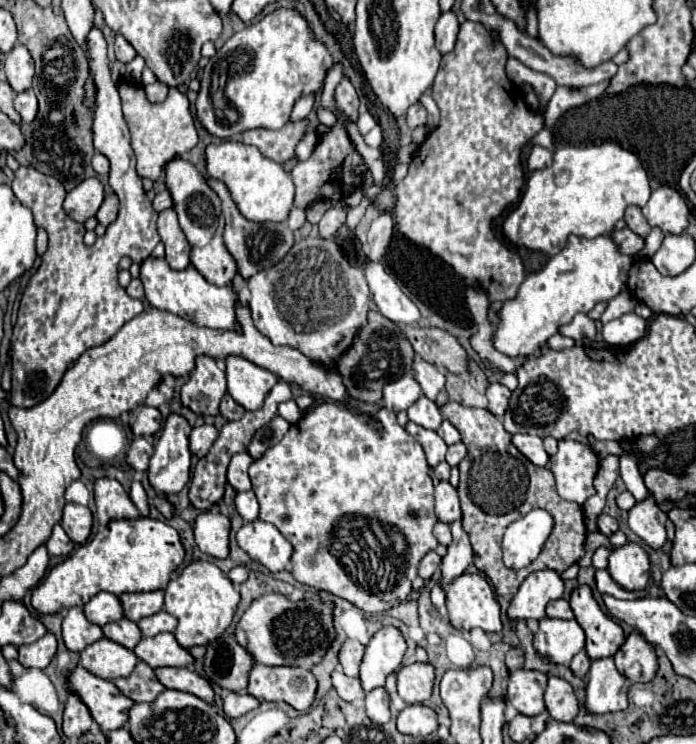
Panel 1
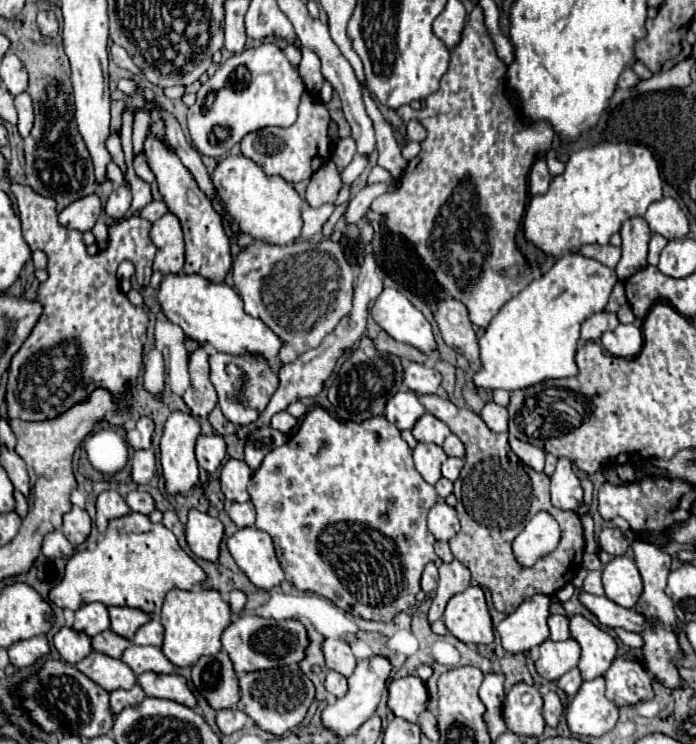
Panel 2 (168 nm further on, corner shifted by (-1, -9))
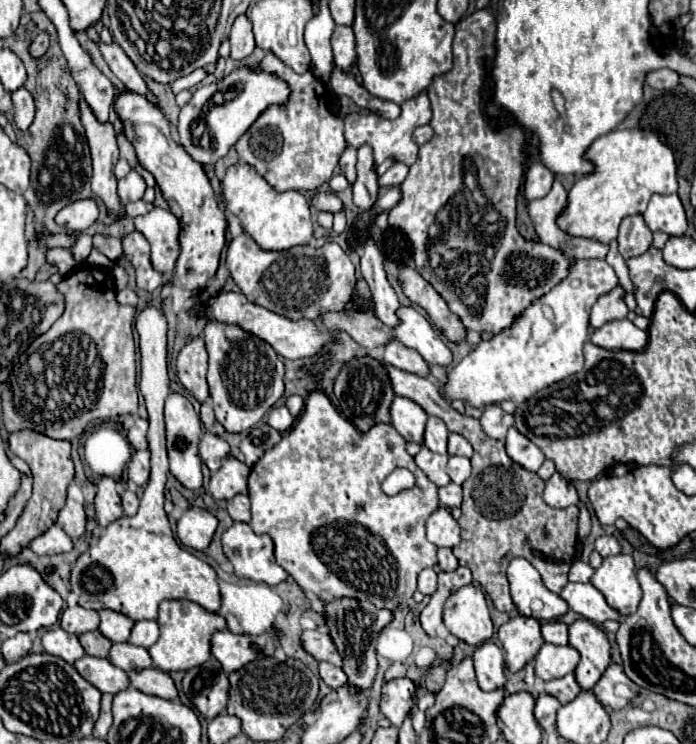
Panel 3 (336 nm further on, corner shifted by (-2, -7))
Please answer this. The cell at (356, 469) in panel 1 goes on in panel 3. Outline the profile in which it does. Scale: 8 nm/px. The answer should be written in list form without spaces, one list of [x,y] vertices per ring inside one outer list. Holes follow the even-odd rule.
[[[324,391],[310,393],[298,425],[256,461],[248,477],[248,491],[252,503],[250,527],[256,533],[272,537],[278,565],[284,567],[306,593],[314,593],[322,601],[352,597],[370,601],[376,607],[396,609],[402,603],[410,603],[418,573],[438,563],[438,547],[430,543],[424,533],[426,519],[438,509],[438,487],[416,467],[406,451],[404,437],[392,425],[378,423],[368,433],[356,431],[356,427],[336,411]],[[398,467],[410,469],[416,485],[410,491],[388,497],[380,483]]]

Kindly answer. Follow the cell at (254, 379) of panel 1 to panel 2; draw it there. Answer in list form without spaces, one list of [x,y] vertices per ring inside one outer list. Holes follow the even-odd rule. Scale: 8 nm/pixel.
[[[213,353],[209,357],[209,365],[211,365],[211,383],[217,389],[219,407],[223,415],[235,425],[253,423],[277,389],[277,373],[271,371],[267,361],[259,355],[255,359],[247,359],[239,355]]]

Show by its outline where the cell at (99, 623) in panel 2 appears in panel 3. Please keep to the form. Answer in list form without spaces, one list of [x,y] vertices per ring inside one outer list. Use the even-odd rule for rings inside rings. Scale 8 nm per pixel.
[[[80,605],[66,607],[60,615],[60,627],[72,635],[82,635],[86,631],[94,631],[94,629],[98,629],[98,625],[100,625],[98,613],[92,609],[84,609]]]

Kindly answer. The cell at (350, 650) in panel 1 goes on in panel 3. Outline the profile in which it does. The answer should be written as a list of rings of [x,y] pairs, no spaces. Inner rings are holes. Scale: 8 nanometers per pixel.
[[[302,631],[302,637],[300,637],[300,645],[304,647],[306,653],[310,653],[316,661],[328,661],[336,667],[340,667],[342,659],[336,651],[336,645],[332,643],[330,635],[326,631]]]

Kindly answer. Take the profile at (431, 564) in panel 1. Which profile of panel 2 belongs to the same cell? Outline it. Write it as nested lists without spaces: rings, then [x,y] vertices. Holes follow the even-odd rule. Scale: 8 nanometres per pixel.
[[[429,563],[427,567],[425,567],[425,571],[423,571],[423,577],[421,577],[421,589],[429,595],[429,593],[433,593],[435,589],[437,589],[437,565],[435,563]]]

